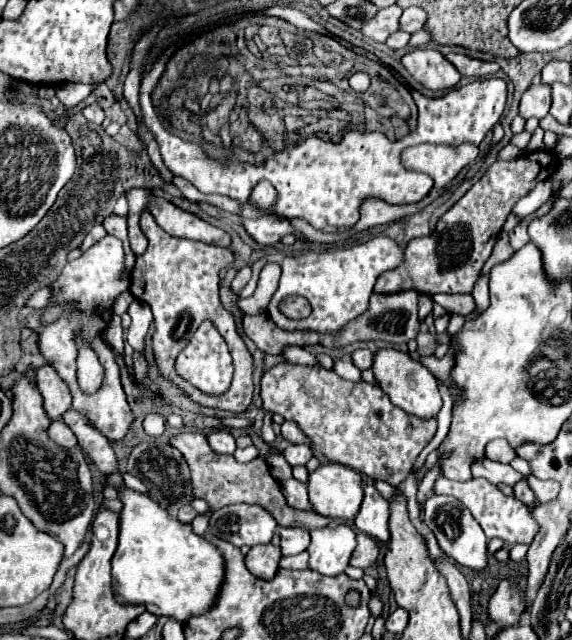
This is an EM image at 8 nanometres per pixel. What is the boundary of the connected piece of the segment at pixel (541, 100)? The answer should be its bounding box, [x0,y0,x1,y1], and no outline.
[519,84,551,118]

